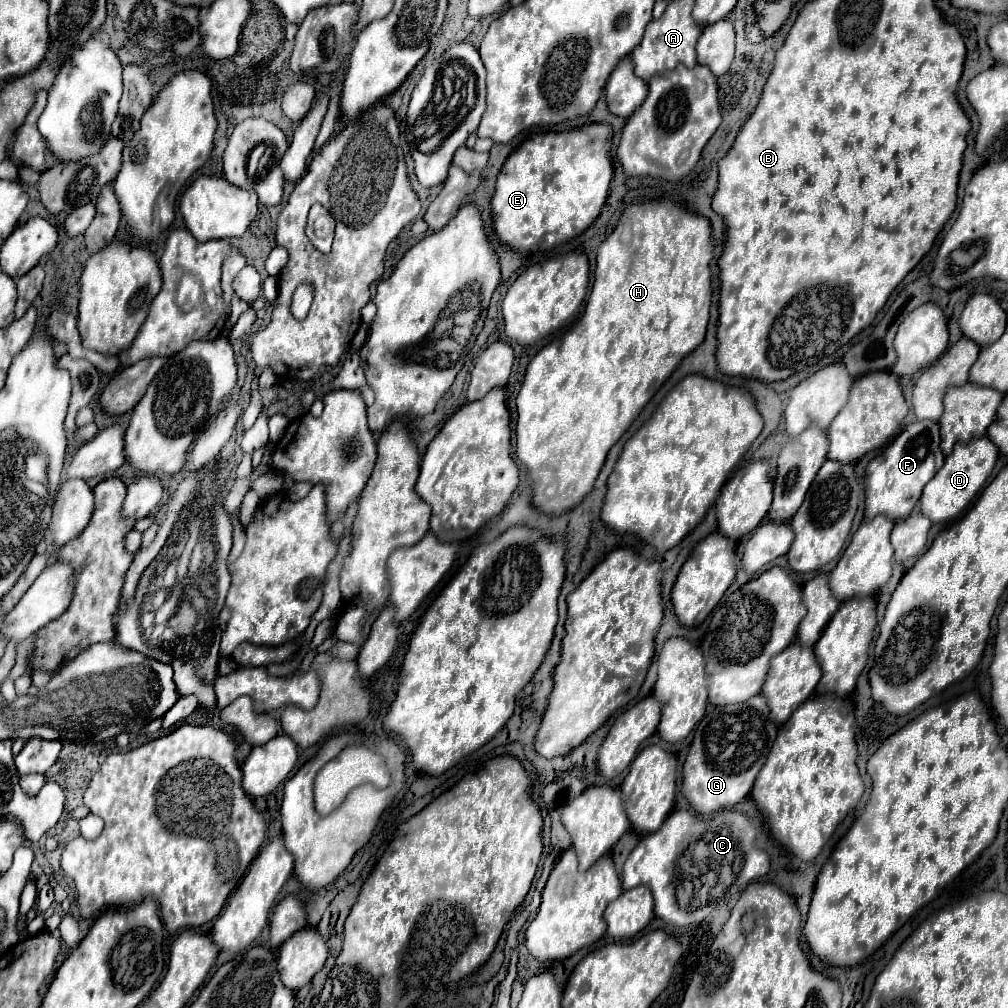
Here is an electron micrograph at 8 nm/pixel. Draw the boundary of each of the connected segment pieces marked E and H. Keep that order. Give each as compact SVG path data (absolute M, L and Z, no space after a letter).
M591 123L579 129L573 129L564 132L543 131L532 134L528 139L524 140L519 149L515 153L509 155L509 159L505 161L499 177L497 177L497 185L495 185L495 195L491 201L491 209L493 209L493 227L497 231L497 235L501 237L503 243L507 243L509 247L513 247L515 251L547 251L559 243L565 243L577 235L581 235L601 213L601 207L607 201L609 195L609 183L613 179L613 165L611 165L611 157L609 157L609 149L611 149L611 127L607 123Z
M651 199L651 201L635 201L627 205L619 217L619 223L615 231L601 243L597 251L597 269L595 269L595 283L591 289L591 295L587 299L587 313L579 317L575 325L569 327L567 333L561 337L553 339L549 345L545 345L527 365L525 379L521 385L521 391L517 395L517 459L527 467L531 479L533 479L533 497L535 497L535 507L541 513L549 515L559 515L567 509L573 509L583 501L583 497L593 489L593 483L605 463L605 457L609 449L621 439L621 435L629 429L633 419L641 413L641 409L647 405L647 401L652 398L666 379L677 369L681 359L689 355L703 339L707 331L707 321L709 321L709 307L711 307L711 273L709 273L709 261L713 259L713 235L711 235L711 223L707 217L693 213L679 203L673 203L669 199Z

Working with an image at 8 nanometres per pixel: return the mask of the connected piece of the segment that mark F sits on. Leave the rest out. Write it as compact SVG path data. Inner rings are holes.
M915 421L903 429L869 465L865 479L865 521L875 515L889 515L891 519L903 519L911 513L921 497L923 487L933 479L943 465L943 453L939 449L939 425L935 421Z

